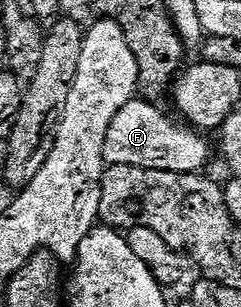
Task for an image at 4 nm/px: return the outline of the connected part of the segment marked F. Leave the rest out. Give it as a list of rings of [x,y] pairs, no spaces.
[[[133,99],[117,113],[114,121],[110,121],[104,146],[105,164],[134,165],[191,175],[203,172],[208,163],[208,143],[204,140],[207,138],[191,126],[175,127],[154,104],[143,103],[142,99]]]

